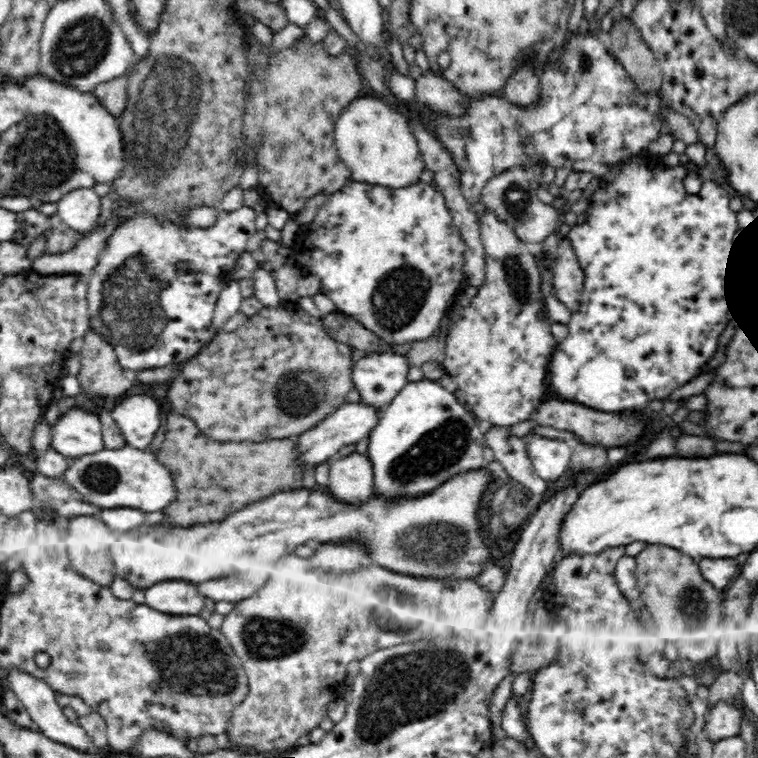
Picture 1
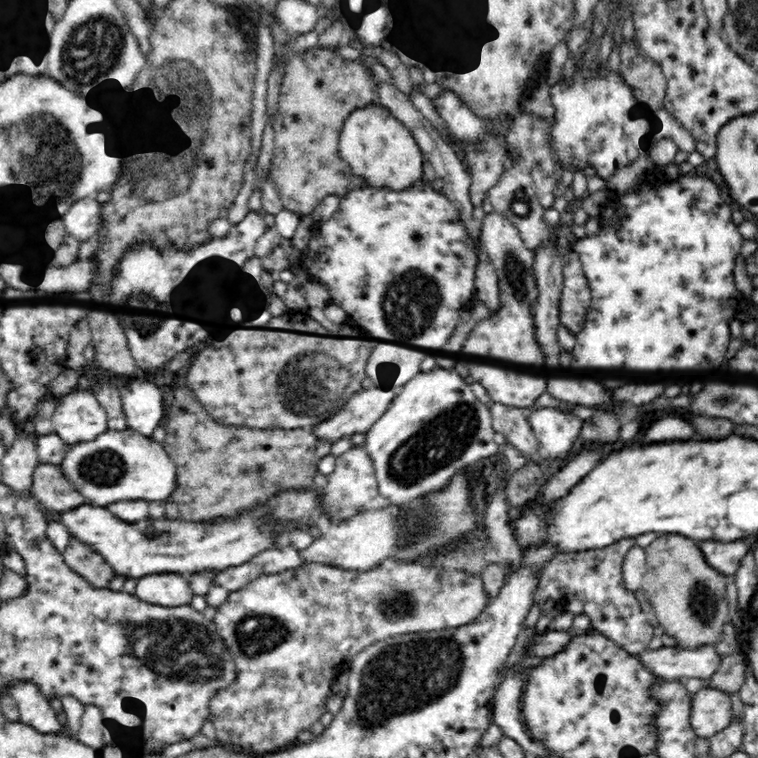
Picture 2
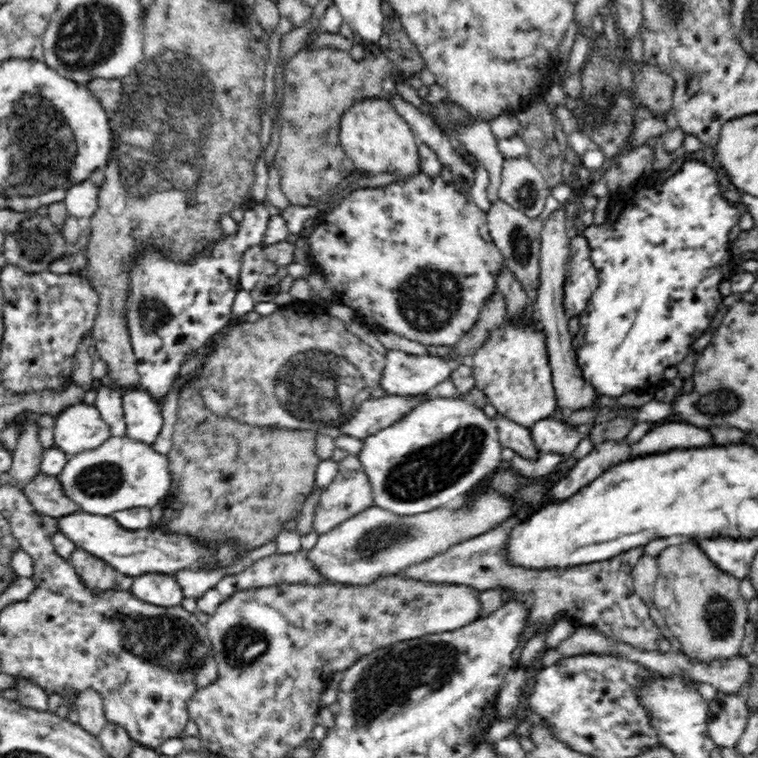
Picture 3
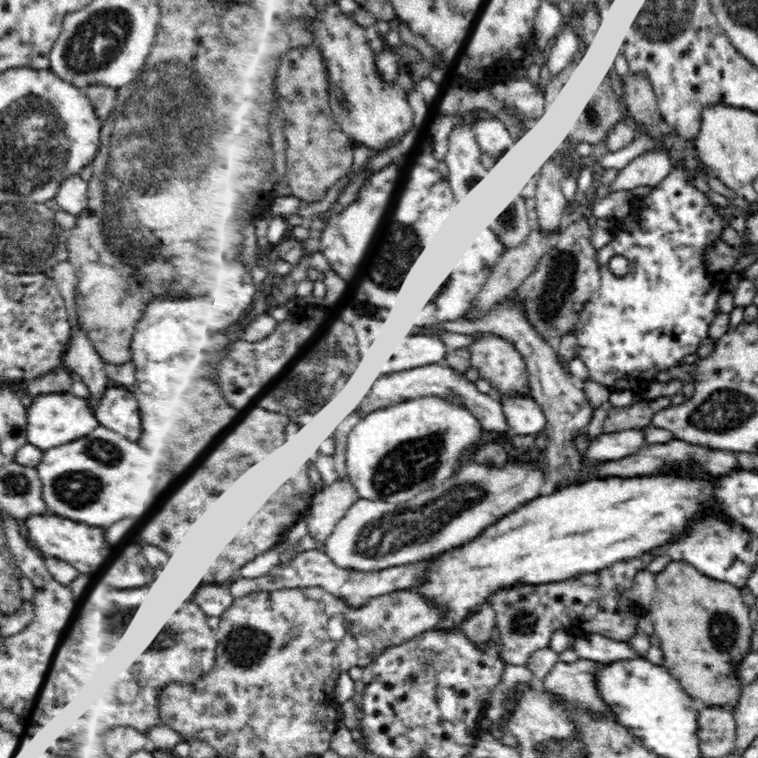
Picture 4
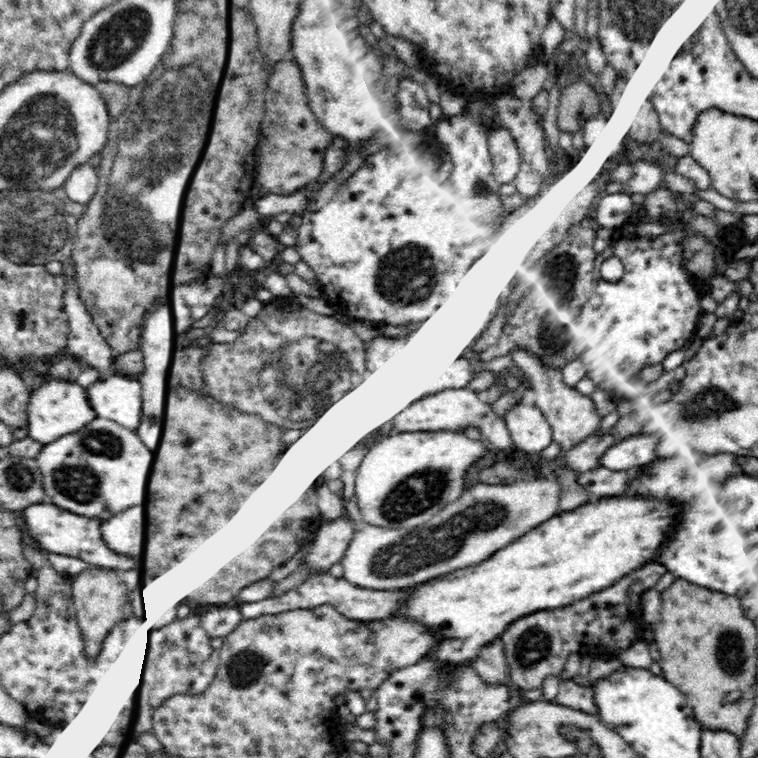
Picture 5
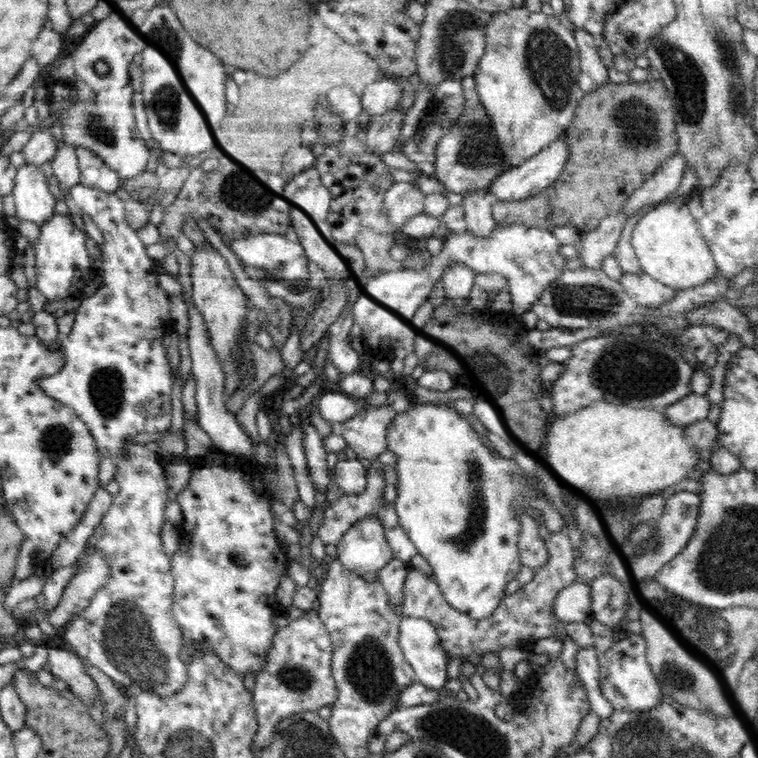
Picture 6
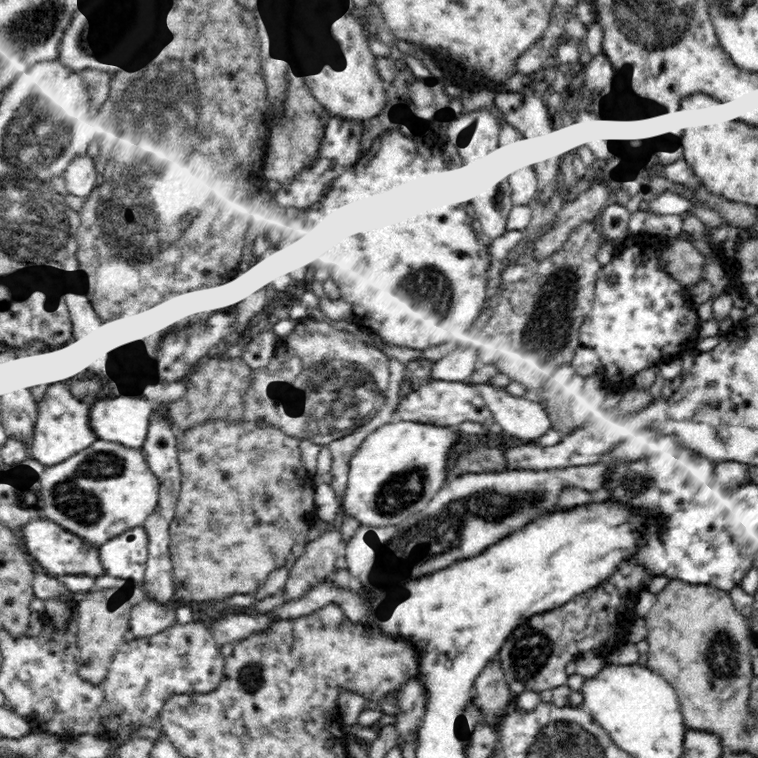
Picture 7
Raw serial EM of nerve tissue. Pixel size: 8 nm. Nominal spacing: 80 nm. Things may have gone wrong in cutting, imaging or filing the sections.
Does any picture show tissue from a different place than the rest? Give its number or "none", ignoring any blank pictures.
6

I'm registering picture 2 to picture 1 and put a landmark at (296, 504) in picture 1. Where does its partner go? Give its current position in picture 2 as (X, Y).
(304, 495)

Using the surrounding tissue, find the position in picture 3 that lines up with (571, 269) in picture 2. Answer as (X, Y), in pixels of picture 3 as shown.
(577, 254)

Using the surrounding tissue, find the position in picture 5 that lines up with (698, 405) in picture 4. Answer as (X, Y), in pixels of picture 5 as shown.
(688, 405)

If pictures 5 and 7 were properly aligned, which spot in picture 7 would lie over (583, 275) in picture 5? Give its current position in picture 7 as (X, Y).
(583, 285)

